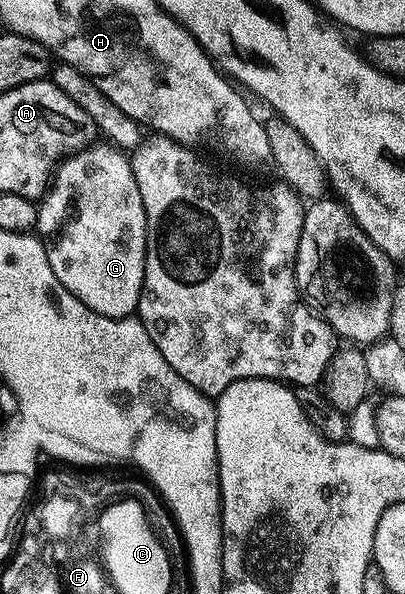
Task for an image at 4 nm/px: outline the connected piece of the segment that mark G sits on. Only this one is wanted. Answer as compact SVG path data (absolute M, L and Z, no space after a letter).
M91 144L63 158L58 163L52 175L52 181L38 206L36 230L42 241L46 243L48 264L52 264L52 272L56 272L56 280L60 280L60 284L64 284L64 288L68 288L68 292L72 292L72 296L76 296L88 308L92 308L92 312L100 312L100 316L129 318L138 309L142 281L144 280L144 264L146 263L146 213L144 212L144 200L140 200L140 188L136 188L136 176L134 175L131 159L115 145L98 145Z

